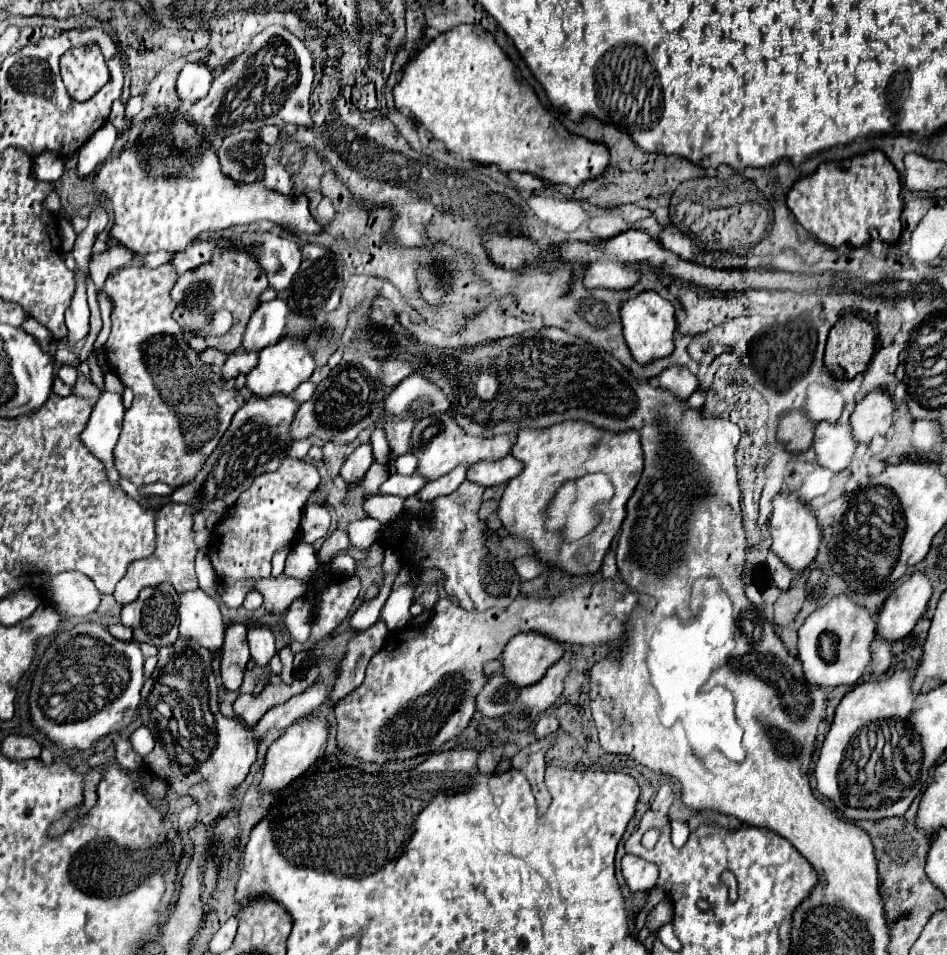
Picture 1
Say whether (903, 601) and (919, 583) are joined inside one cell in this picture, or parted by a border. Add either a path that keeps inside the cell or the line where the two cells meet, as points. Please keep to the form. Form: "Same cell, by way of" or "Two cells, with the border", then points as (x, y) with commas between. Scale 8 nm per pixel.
Same cell, by way of (909, 590)

